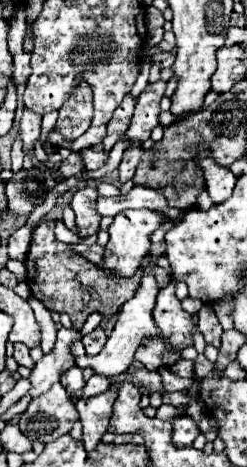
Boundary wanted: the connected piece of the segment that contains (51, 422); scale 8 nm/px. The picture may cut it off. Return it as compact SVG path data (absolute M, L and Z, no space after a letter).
M54 383L50 391L30 401L28 409L20 415L20 431L32 439L50 443L66 433L78 421L78 411L60 383Z

